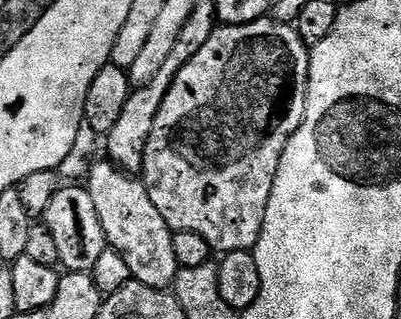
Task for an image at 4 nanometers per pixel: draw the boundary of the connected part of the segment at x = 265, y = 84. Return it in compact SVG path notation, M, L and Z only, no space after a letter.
M266 16L251 24L218 25L214 29L211 40L207 40L207 44L203 44L203 48L199 48L199 52L195 52L195 56L191 56L191 60L187 60L187 64L183 64L181 71L173 77L173 83L167 96L163 96L163 104L155 116L155 124L151 124L151 134L147 140L143 167L145 190L151 196L151 204L155 204L155 208L161 210L168 229L171 228L170 231L186 230L192 234L203 236L203 240L207 240L210 251L221 250L222 255L233 251L249 252L256 246L263 228L265 209L271 196L271 188L275 184L275 176L279 172L281 157L305 115L305 97L309 91L310 53L310 47L305 45L292 25Z

